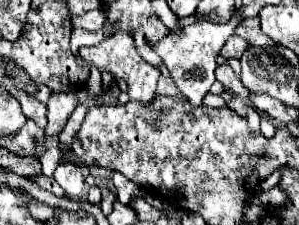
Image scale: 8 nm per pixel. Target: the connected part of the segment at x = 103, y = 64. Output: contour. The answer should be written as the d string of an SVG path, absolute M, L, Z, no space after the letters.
M116 31L112 37L108 37L106 41L102 41L100 45L94 47L80 47L78 55L88 61L92 67L100 69L102 73L108 71L112 73L112 77L126 81L128 85L128 97L130 101L140 101L144 105L148 105L154 97L156 97L156 81L160 77L160 71L156 67L152 67L150 63L142 61L142 57L138 55L136 47L134 47L134 39L130 33L124 31Z

